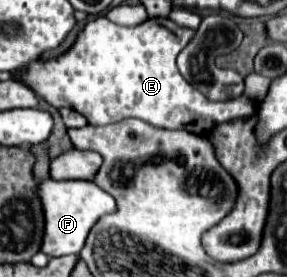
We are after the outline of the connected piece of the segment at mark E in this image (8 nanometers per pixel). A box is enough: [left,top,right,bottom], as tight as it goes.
[20,17,258,135]

